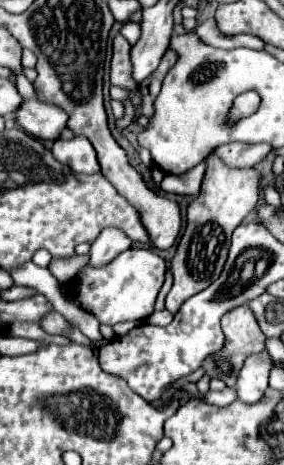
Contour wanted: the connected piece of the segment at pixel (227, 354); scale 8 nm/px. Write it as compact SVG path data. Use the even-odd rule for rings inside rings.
M241 305L241 307L235 307L231 311L227 311L221 319L223 323L223 333L225 333L225 343L221 347L221 351L217 351L213 357L207 357L203 361L203 369L209 377L217 377L221 379L225 385L233 387L237 377L239 377L239 371L243 367L243 361L253 355L253 353L259 353L265 349L265 335L261 333L251 309L247 305ZM219 361L225 361L225 363L219 363Z

